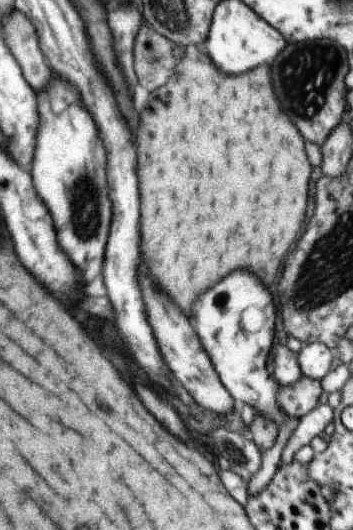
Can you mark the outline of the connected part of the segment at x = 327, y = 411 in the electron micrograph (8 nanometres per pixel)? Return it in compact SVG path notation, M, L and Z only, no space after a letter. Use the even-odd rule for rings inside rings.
M319 404L311 413L300 417L294 433L282 451L281 466L292 463L298 449L309 445L314 437L325 431L326 427L333 423L333 414L330 405Z

